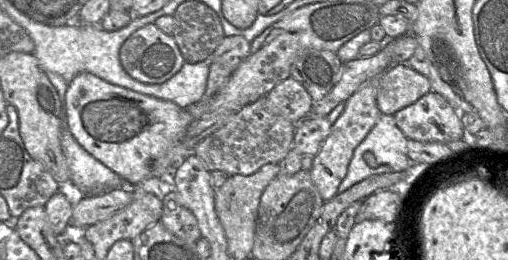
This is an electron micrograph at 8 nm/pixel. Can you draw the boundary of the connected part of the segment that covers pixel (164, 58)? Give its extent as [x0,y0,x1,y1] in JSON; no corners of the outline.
[119,23,185,84]

